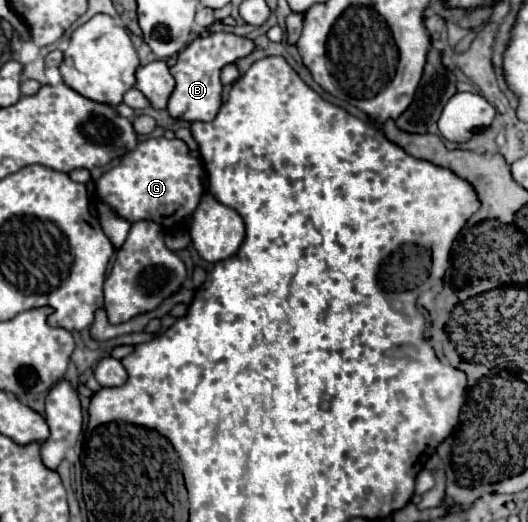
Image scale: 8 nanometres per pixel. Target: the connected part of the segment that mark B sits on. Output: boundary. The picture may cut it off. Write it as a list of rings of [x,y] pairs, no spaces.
[[[215,31],[209,35],[201,35],[189,43],[179,55],[177,63],[171,67],[171,75],[175,79],[175,89],[167,101],[167,111],[175,119],[183,121],[213,121],[219,107],[221,107],[221,69],[229,63],[235,63],[243,55],[251,53],[251,47],[255,43],[247,37],[227,33],[227,31]]]

